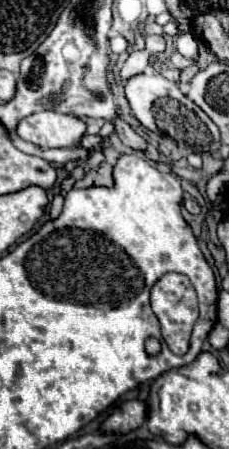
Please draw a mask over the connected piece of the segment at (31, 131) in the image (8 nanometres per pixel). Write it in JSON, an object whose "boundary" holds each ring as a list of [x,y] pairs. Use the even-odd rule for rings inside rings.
{"boundary":[[[42,111],[30,115],[18,125],[18,137],[42,149],[70,147],[74,143],[80,143],[84,133],[86,123],[80,117],[56,111]]]}

